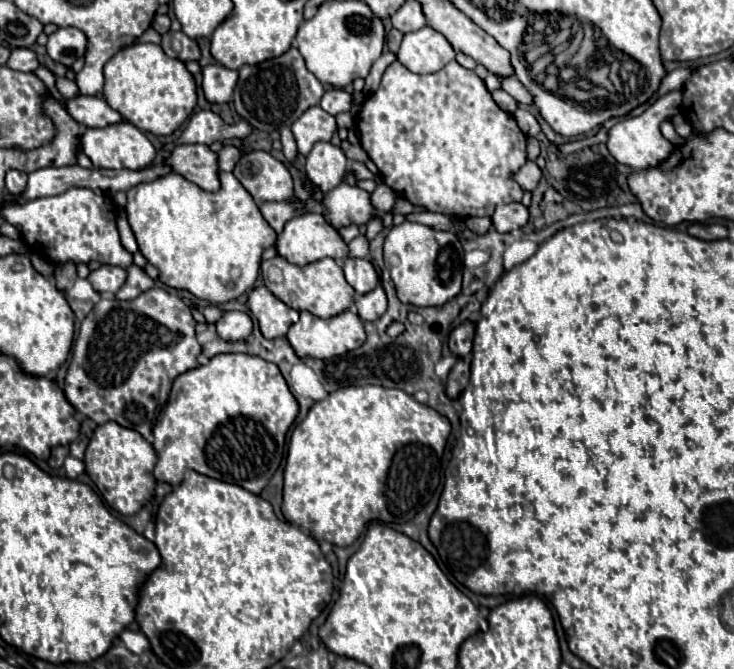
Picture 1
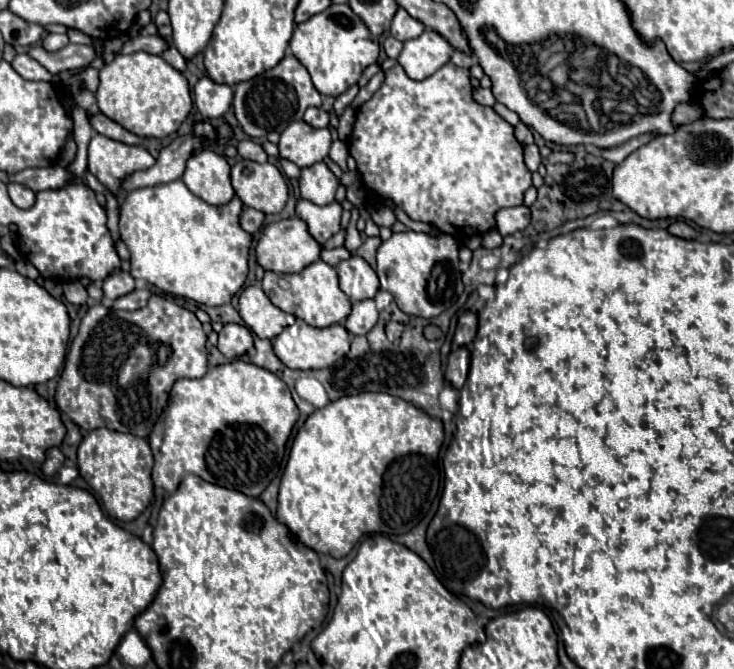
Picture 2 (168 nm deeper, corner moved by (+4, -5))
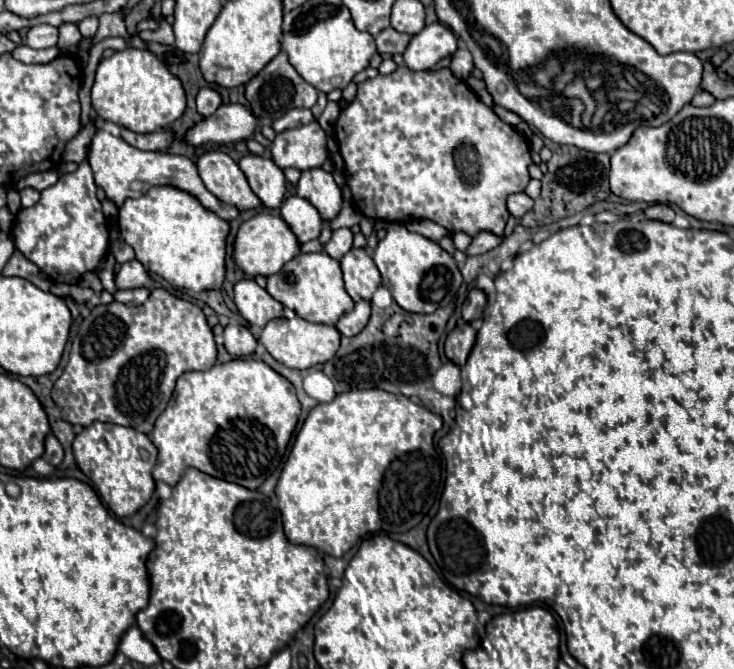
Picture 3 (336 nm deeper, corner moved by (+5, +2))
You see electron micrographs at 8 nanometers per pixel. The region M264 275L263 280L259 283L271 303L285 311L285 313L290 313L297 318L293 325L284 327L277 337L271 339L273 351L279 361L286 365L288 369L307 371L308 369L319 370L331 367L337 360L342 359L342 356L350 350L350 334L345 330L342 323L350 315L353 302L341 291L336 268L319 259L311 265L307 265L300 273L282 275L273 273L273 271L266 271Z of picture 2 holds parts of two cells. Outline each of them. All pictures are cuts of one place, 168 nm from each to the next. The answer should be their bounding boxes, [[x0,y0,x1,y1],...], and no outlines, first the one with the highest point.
[[259,259,353,328],[271,318,350,370]]

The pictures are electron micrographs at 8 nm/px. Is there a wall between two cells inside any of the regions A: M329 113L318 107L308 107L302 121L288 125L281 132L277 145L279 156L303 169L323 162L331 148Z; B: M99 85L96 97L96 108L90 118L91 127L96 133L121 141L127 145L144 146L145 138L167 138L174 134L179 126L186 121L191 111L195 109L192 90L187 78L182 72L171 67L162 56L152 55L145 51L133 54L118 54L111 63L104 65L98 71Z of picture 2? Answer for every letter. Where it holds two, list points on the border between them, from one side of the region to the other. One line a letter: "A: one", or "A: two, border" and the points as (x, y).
A: two, border (301, 121), (315, 128), (327, 128)
B: two, border (96, 111), (102, 112), (124, 128), (144, 138)

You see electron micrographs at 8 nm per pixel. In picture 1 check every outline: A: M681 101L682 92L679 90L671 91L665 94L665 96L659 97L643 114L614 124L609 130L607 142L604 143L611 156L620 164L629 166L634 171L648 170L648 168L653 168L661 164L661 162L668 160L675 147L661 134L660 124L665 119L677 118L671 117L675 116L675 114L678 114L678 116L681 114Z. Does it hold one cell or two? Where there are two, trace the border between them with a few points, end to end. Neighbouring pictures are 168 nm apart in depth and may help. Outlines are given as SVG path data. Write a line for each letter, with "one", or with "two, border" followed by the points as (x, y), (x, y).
A: one

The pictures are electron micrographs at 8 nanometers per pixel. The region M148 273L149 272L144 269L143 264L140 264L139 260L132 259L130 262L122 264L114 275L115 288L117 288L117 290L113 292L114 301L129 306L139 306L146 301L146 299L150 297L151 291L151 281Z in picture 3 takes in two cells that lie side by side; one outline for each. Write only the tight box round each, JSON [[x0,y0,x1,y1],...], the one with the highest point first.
[[114,260,150,290],[113,286,150,306]]

